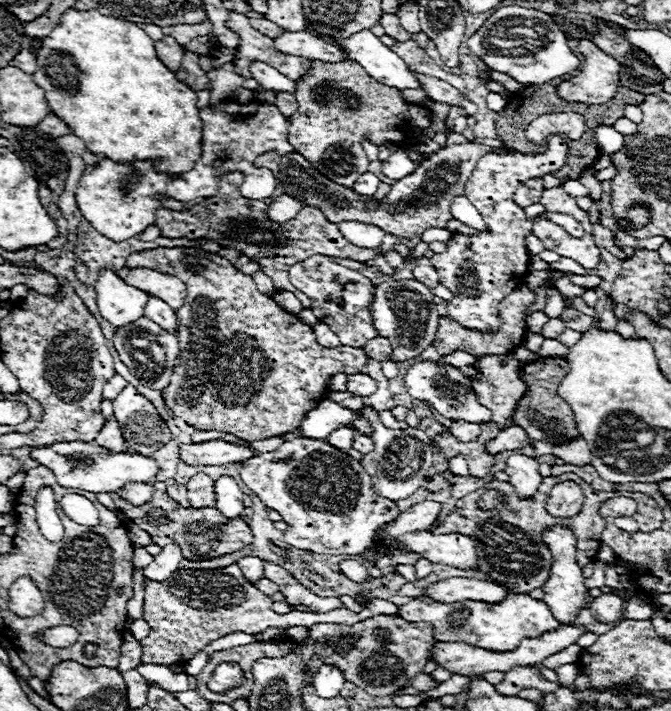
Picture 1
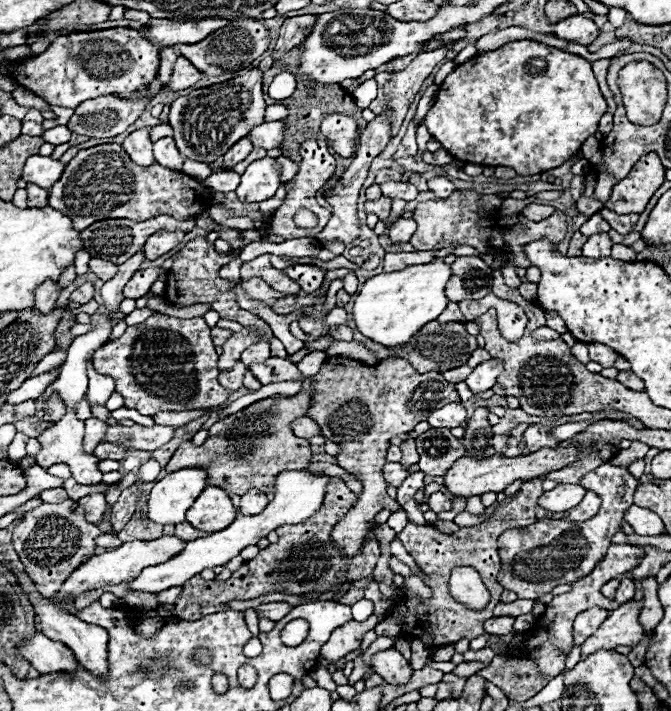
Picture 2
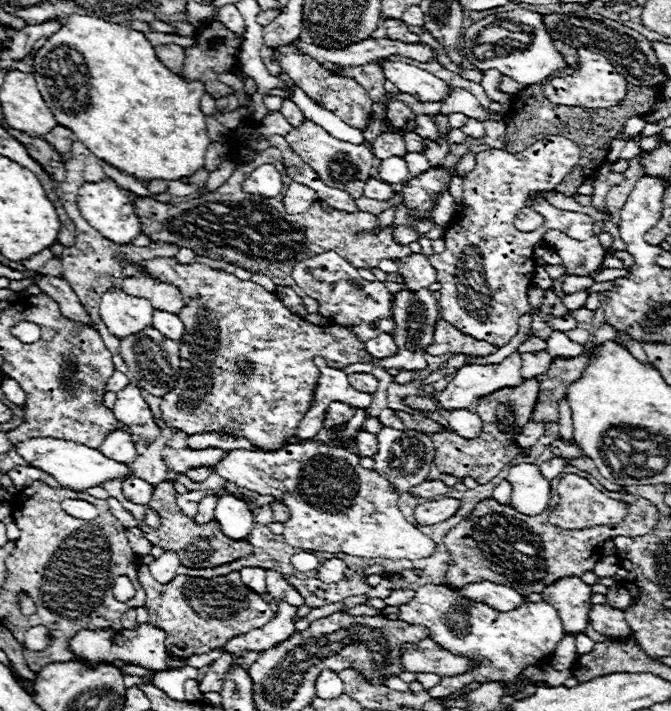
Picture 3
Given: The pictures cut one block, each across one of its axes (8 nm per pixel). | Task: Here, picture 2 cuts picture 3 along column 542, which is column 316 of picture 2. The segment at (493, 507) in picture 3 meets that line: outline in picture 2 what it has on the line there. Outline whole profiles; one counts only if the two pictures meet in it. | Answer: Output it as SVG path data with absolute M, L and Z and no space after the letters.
M331 478L328 482L328 490L324 496L322 508L302 524L284 524L276 528L280 540L276 544L270 544L268 548L260 550L260 554L244 562L238 572L232 574L226 582L206 582L200 578L200 574L192 576L184 586L176 600L176 610L182 620L200 620L212 612L220 612L228 608L228 602L232 600L252 600L258 596L266 596L272 592L282 594L308 594L320 588L328 588L332 584L342 584L344 580L360 580L370 578L376 560L380 556L380 550L370 546L360 552L360 556L350 558L346 564L342 564L340 552L330 542L330 530L332 526L352 508L356 500L356 494L346 488L342 478Z

